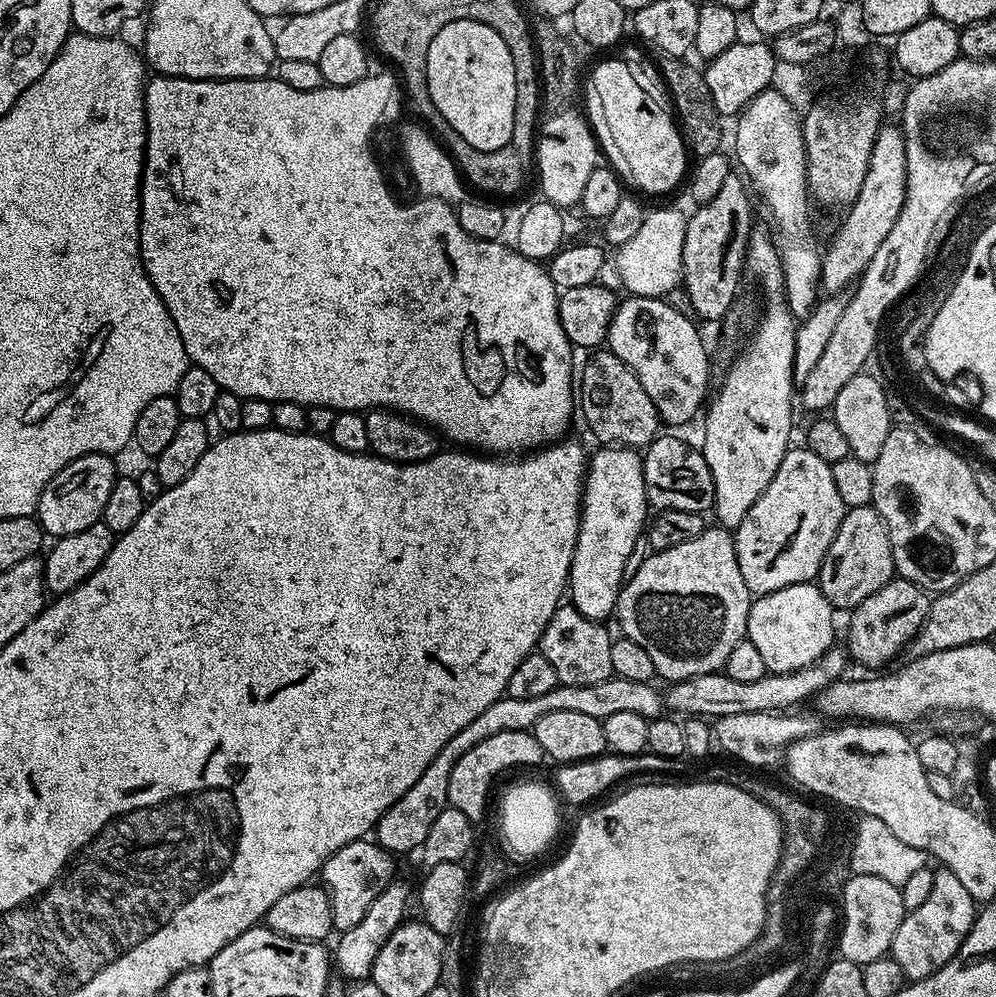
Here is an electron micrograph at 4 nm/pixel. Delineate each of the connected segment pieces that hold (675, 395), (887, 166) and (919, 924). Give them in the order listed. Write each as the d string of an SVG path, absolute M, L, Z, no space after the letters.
M629 295L624 299L617 303L616 313L612 315L608 327L607 347L615 356L622 358L622 362L626 362L630 370L634 370L638 382L642 382L642 390L650 394L650 402L654 402L665 425L690 423L696 415L696 419L701 415L706 397L709 395L708 352L704 349L704 340L700 337L699 330L696 329L697 321L678 314L663 298Z
M881 123L874 142L874 150L870 154L866 178L862 178L862 190L858 190L858 198L854 198L854 202L847 205L843 213L844 221L841 222L832 245L823 249L819 287L823 291L825 288L825 293L843 293L848 283L851 285L864 273L870 258L874 258L878 246L882 246L882 241L885 240L886 234L890 234L894 222L898 222L898 214L902 214L902 202L906 198L908 185L906 146L903 131L895 123L892 124Z
M941 867L934 871L934 887L926 897L926 902L911 909L898 926L890 955L898 962L898 966L902 966L909 981L924 980L942 966L946 966L950 958L954 958L977 915L978 904L973 900L970 890L966 890L966 886L962 886L962 882L954 878L951 870Z

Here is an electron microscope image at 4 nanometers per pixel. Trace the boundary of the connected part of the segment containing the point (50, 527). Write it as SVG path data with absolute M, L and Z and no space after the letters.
M90 454L67 464L50 481L46 490L42 490L38 509L40 527L49 537L59 538L78 534L78 530L86 530L88 524L95 524L98 518L103 517L106 498L110 498L110 490L118 475L116 462L110 456Z

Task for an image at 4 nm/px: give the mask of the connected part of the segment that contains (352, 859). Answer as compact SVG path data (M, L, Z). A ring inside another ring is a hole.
M365 838L342 846L342 850L326 861L322 869L322 884L330 898L332 926L337 933L350 930L350 926L358 926L358 922L362 922L362 914L370 910L370 902L374 902L374 898L378 898L378 894L382 894L397 875L396 864L392 860L395 860L393 853Z

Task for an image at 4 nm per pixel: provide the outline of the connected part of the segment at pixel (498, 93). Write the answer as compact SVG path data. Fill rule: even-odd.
M455 20L447 28L434 34L428 51L428 93L435 106L450 122L450 126L478 150L494 150L512 138L512 114L514 111L514 77L512 52L502 42L493 28L481 26L477 20Z

